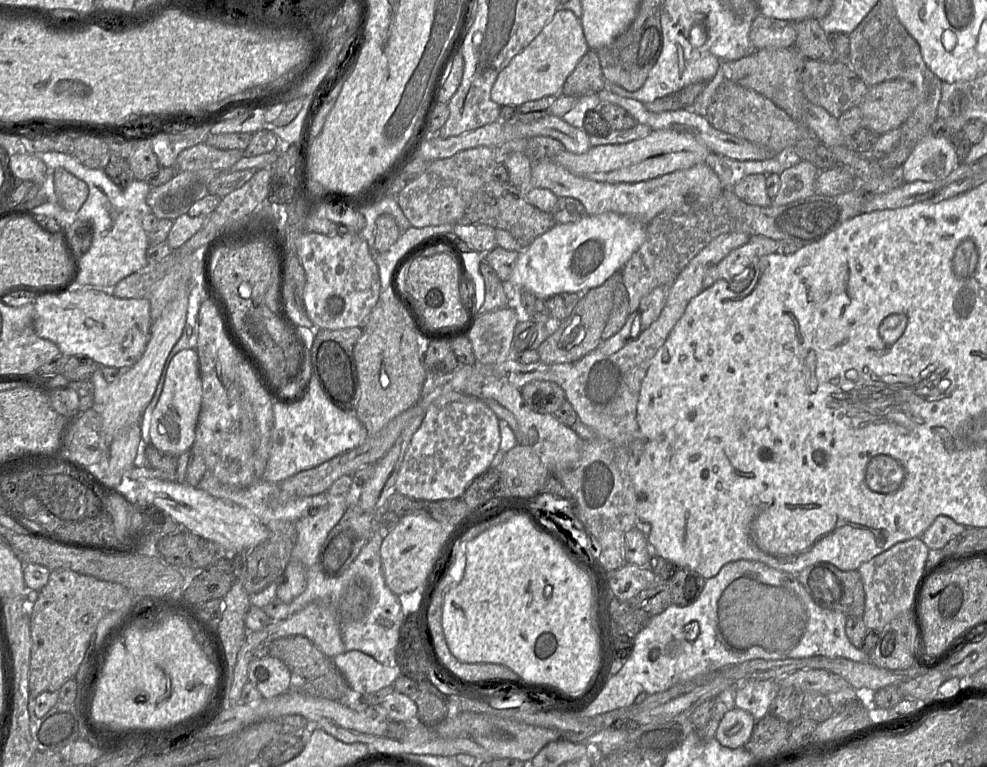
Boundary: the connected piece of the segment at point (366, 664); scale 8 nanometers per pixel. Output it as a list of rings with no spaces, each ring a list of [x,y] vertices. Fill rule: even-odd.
[[[346,650],[344,653],[336,655],[332,659],[332,663],[334,667],[343,675],[348,686],[351,689],[351,693],[357,696],[363,696],[372,692],[376,692],[386,686],[393,685],[394,681],[401,675],[401,670],[397,666],[397,658],[395,659],[396,665],[393,667],[385,666],[378,661],[376,661],[373,657],[356,650]]]

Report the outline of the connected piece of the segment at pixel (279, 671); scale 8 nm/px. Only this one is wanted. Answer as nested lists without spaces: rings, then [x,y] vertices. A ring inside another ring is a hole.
[[[277,657],[253,658],[248,666],[248,681],[259,690],[264,699],[273,698],[292,689],[292,672],[289,667]]]

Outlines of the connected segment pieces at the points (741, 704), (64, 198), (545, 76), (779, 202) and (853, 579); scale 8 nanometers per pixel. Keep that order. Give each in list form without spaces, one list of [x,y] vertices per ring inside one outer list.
[[[748,680],[735,689],[735,706],[749,712],[756,721],[770,713],[779,690],[777,680]]]
[[[64,168],[55,169],[53,179],[58,204],[67,212],[77,213],[88,197],[87,184]]]
[[[558,9],[541,32],[498,74],[490,92],[492,101],[499,106],[517,107],[525,102],[538,100],[545,96],[557,96],[562,93],[567,77],[589,49],[580,18],[570,10]]]
[[[800,160],[780,175],[780,188],[772,205],[783,206],[814,195],[819,170],[809,161]]]
[[[819,562],[793,575],[800,581],[811,599],[819,607],[826,610],[842,612],[846,616],[863,616],[865,592],[858,570],[843,571],[830,563]]]

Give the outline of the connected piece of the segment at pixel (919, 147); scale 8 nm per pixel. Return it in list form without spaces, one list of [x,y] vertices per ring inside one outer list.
[[[929,132],[914,147],[899,175],[905,182],[932,182],[945,178],[956,166],[956,151],[949,139]]]

